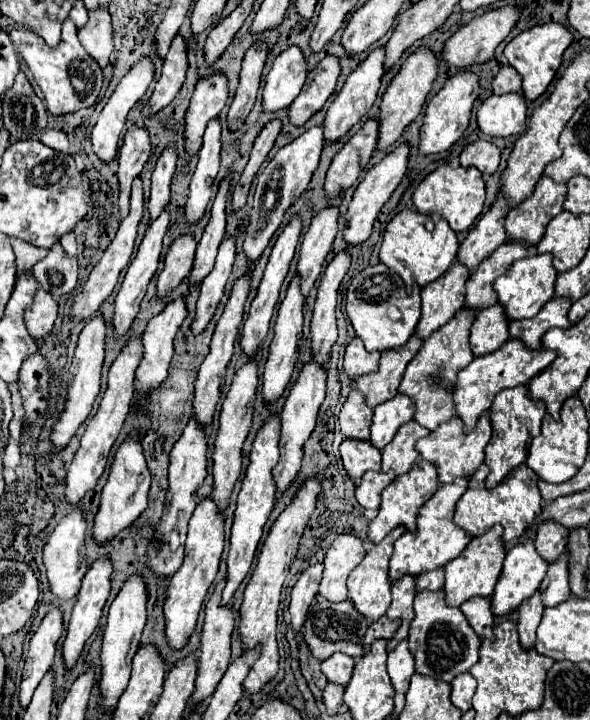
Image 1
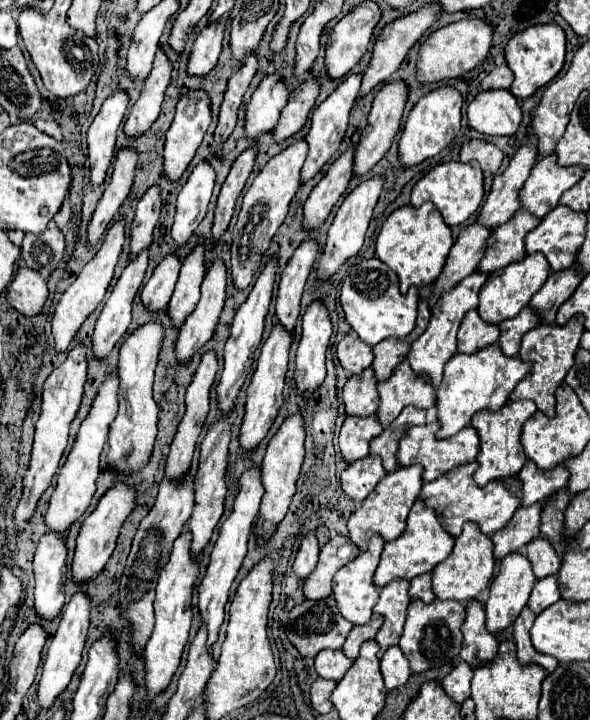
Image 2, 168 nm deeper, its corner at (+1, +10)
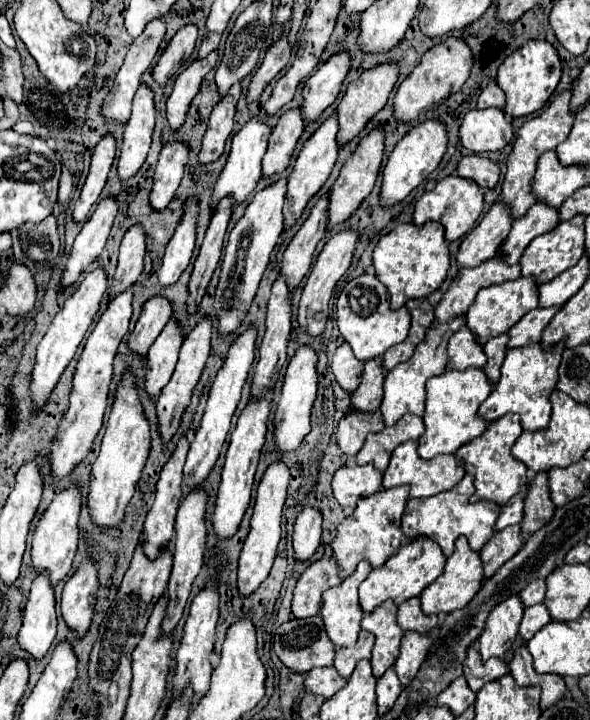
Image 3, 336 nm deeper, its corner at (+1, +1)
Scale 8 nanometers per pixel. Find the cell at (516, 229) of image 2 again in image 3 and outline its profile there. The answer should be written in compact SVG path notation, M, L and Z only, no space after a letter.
M536 202L522 218L516 218L512 222L512 230L506 238L506 244L502 246L502 256L508 264L518 264L522 252L526 246L540 234L550 232L558 226L558 210L552 206L546 206L542 202Z

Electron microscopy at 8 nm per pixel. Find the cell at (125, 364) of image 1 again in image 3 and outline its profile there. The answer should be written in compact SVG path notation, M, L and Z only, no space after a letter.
M70 486L54 498L54 502L42 514L38 528L32 536L32 564L36 574L46 572L50 584L56 586L72 568L72 560L78 548L78 514L80 514L80 490Z

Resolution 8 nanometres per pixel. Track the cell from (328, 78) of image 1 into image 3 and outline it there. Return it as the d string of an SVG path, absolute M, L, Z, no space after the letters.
M288 110L278 118L276 128L268 138L268 150L262 160L262 178L272 178L274 174L288 168L294 154L296 142L304 130L304 122L296 110Z

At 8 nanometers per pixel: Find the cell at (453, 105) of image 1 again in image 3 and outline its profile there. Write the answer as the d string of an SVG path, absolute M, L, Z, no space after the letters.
M430 120L424 122L416 128L412 128L392 150L392 154L388 156L386 168L382 172L382 188L380 188L380 206L382 208L392 208L394 204L402 202L430 172L436 170L436 166L440 164L444 152L446 152L446 142L448 142L448 134L446 134L446 126L440 124L438 120Z

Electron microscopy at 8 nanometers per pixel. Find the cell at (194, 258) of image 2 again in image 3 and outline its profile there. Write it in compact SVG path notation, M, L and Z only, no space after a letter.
M170 320L162 330L162 334L156 338L156 342L150 346L148 358L146 358L144 390L152 400L156 400L162 388L170 382L182 342L184 342L184 336L182 336L180 324Z

